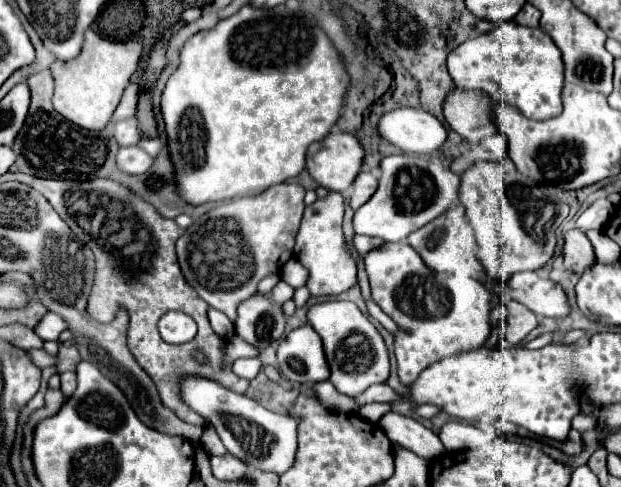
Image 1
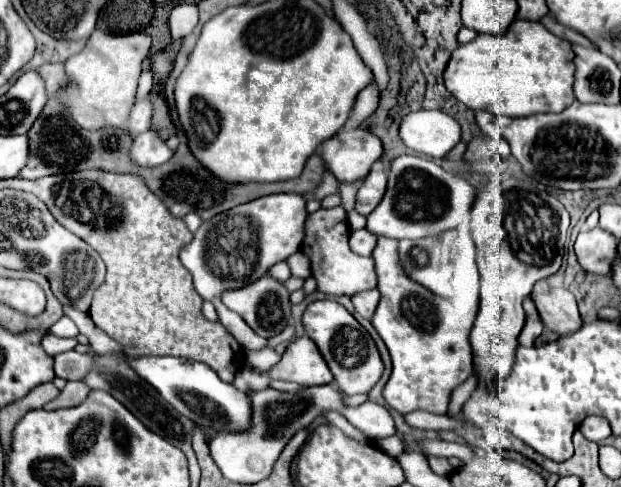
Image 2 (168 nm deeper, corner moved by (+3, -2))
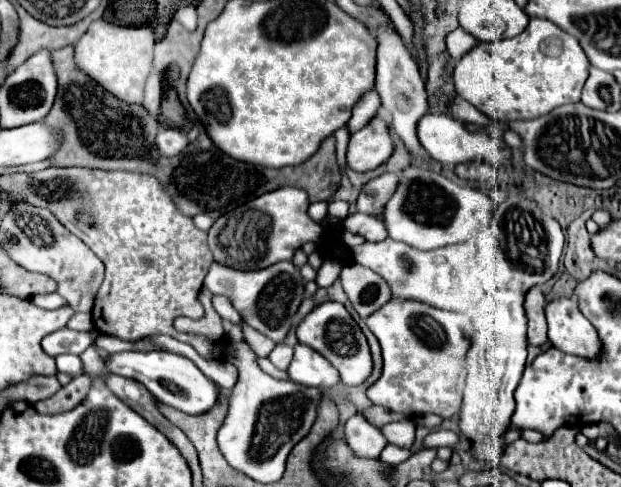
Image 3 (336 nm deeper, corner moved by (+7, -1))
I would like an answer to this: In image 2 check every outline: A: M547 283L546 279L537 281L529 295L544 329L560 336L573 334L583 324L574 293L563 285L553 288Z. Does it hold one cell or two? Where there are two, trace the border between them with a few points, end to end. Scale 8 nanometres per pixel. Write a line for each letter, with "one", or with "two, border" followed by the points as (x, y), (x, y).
A: one

